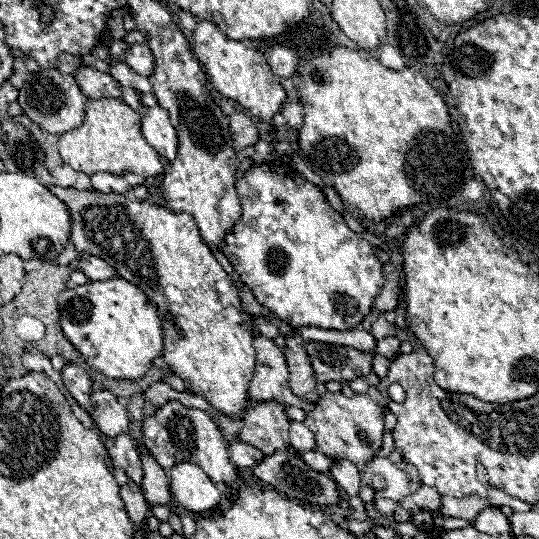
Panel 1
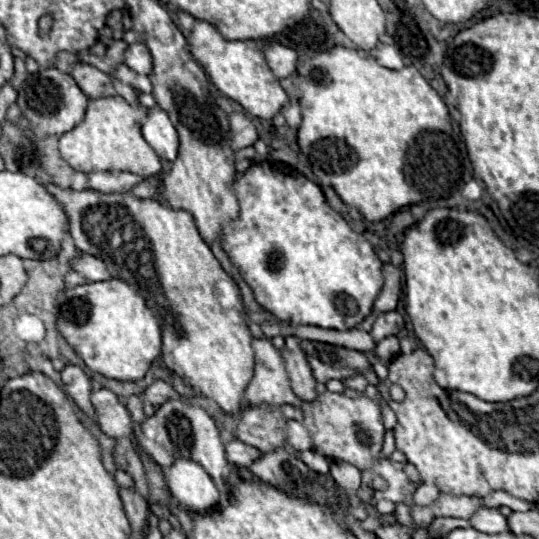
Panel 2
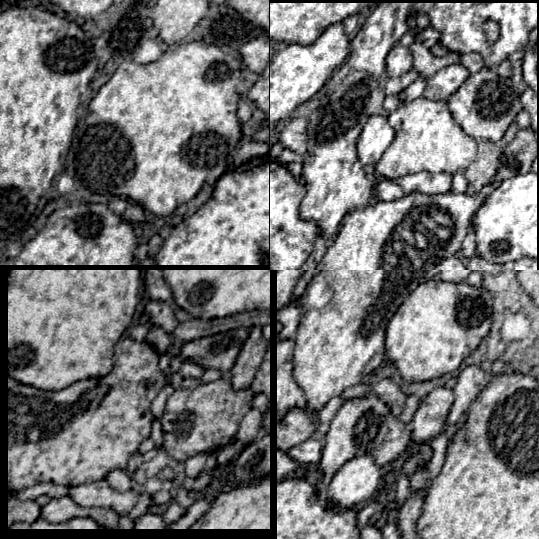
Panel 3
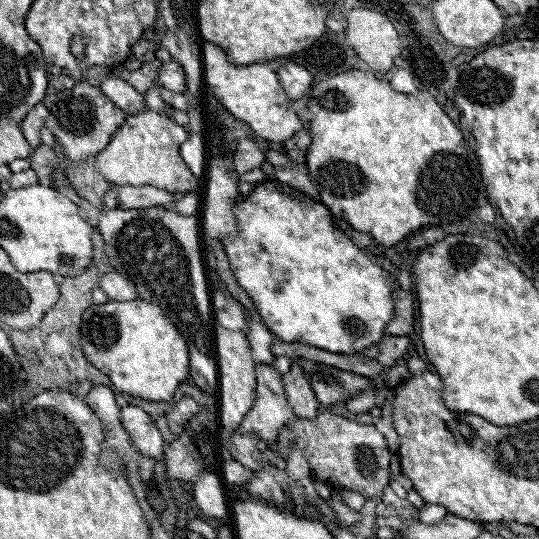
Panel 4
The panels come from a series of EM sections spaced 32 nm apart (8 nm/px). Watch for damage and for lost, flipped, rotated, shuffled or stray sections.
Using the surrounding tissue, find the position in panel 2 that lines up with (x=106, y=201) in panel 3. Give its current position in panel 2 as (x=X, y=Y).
(x=431, y=206)

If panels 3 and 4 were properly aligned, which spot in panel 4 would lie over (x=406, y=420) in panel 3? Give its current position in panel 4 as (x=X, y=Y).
(x=168, y=439)

